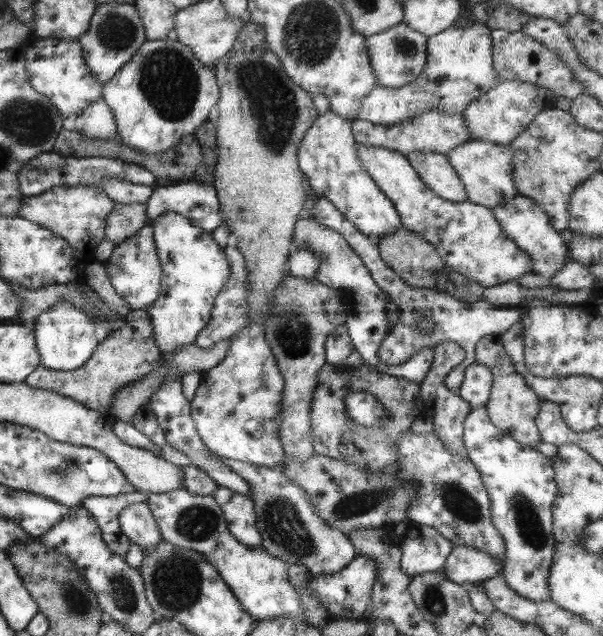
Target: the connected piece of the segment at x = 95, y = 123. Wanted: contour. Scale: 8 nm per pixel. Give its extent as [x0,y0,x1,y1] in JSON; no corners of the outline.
[69,98,117,140]

